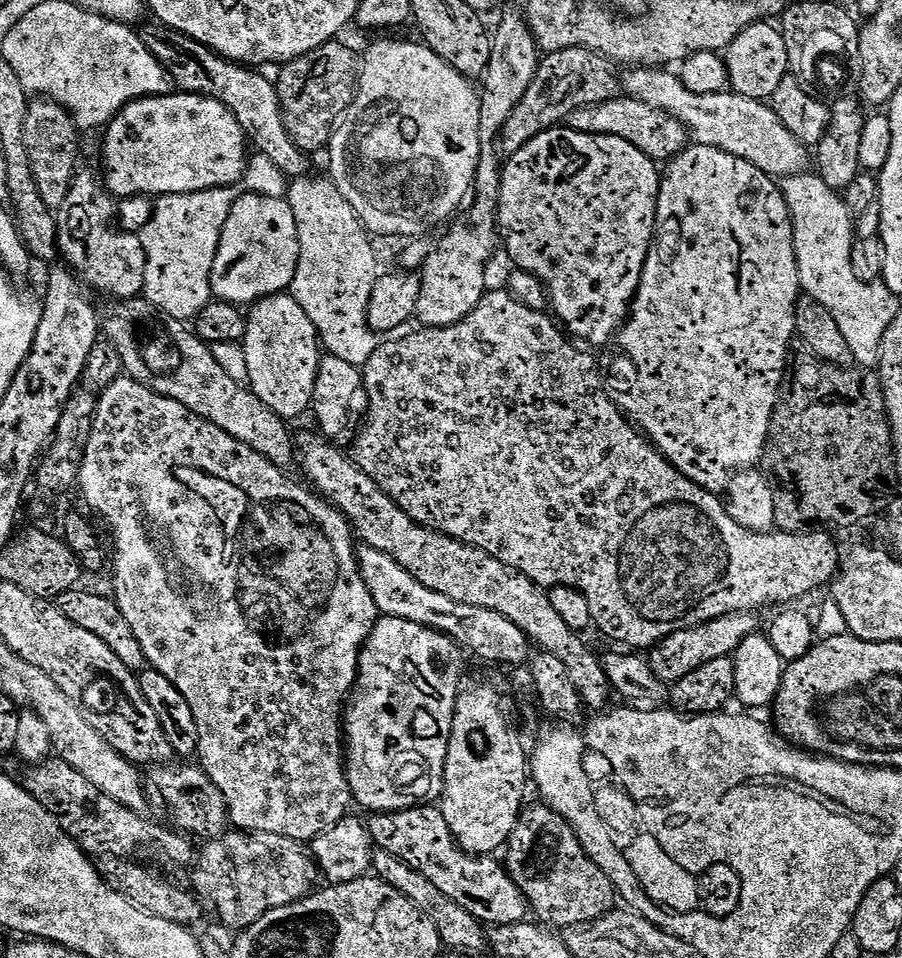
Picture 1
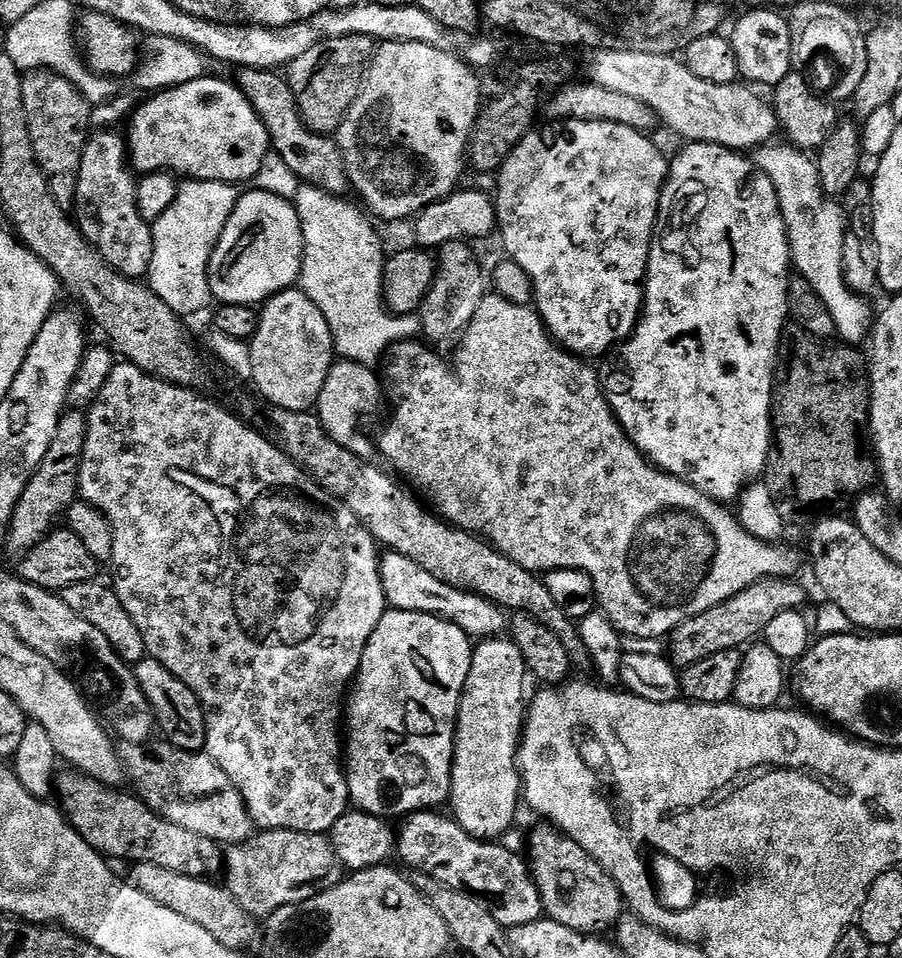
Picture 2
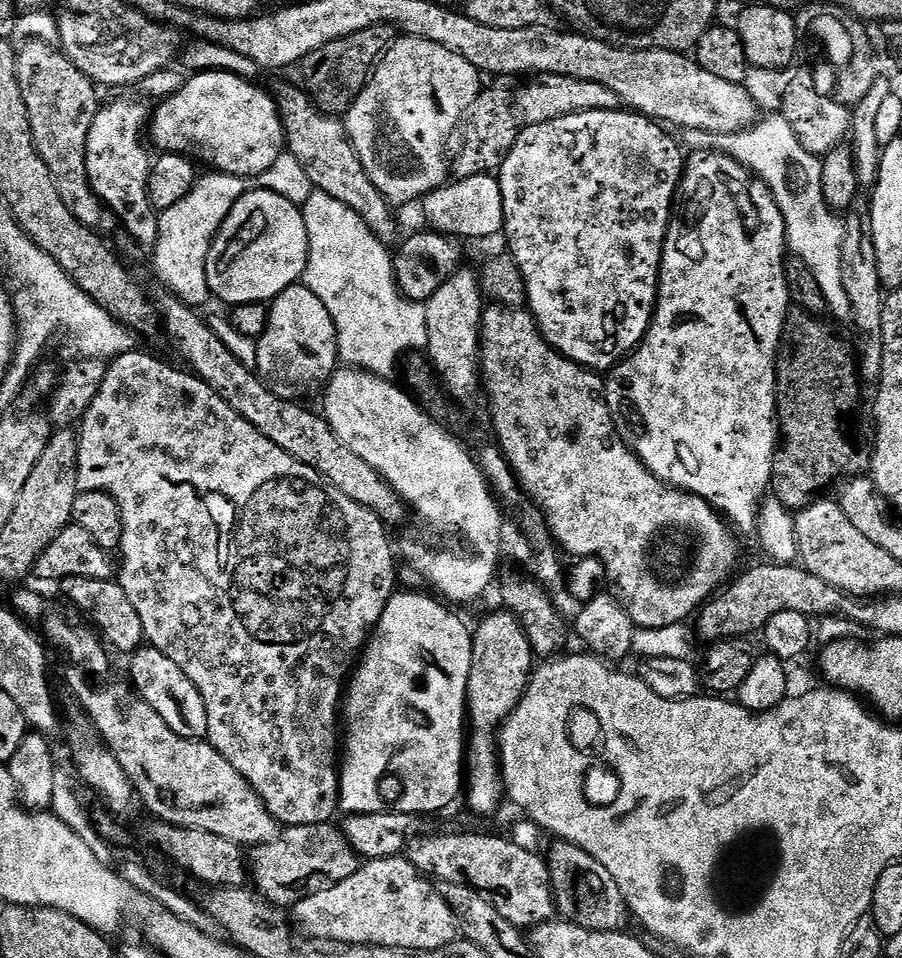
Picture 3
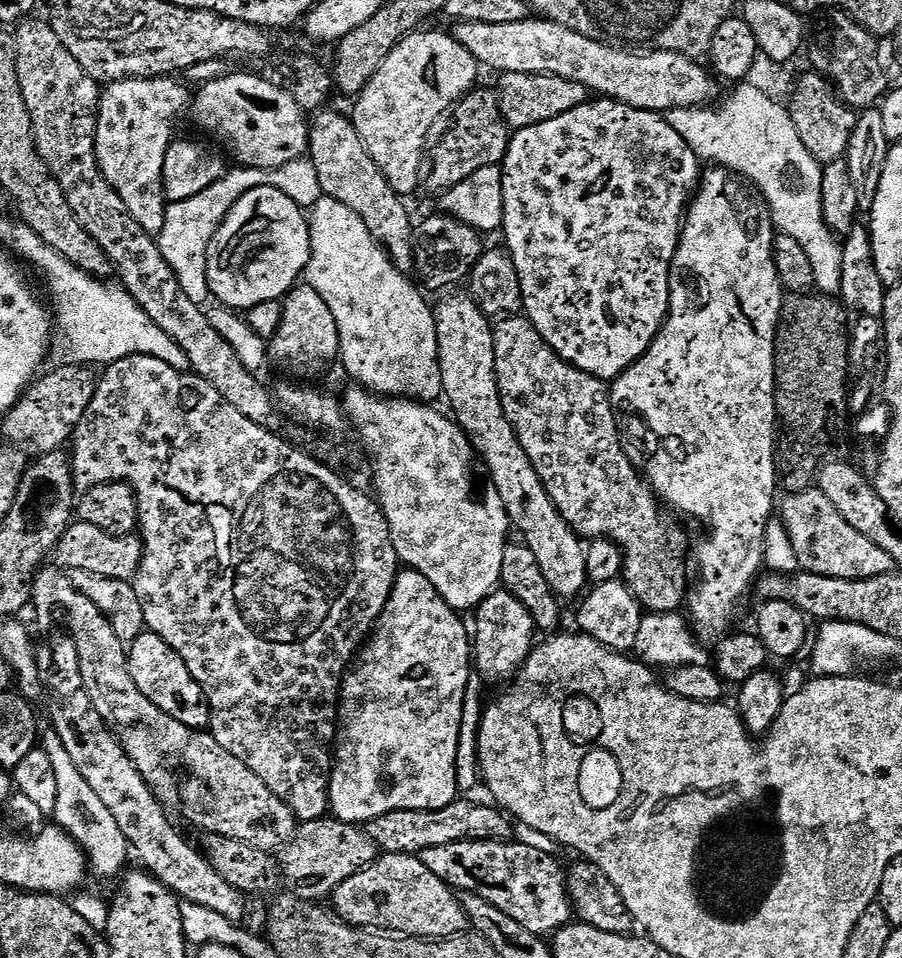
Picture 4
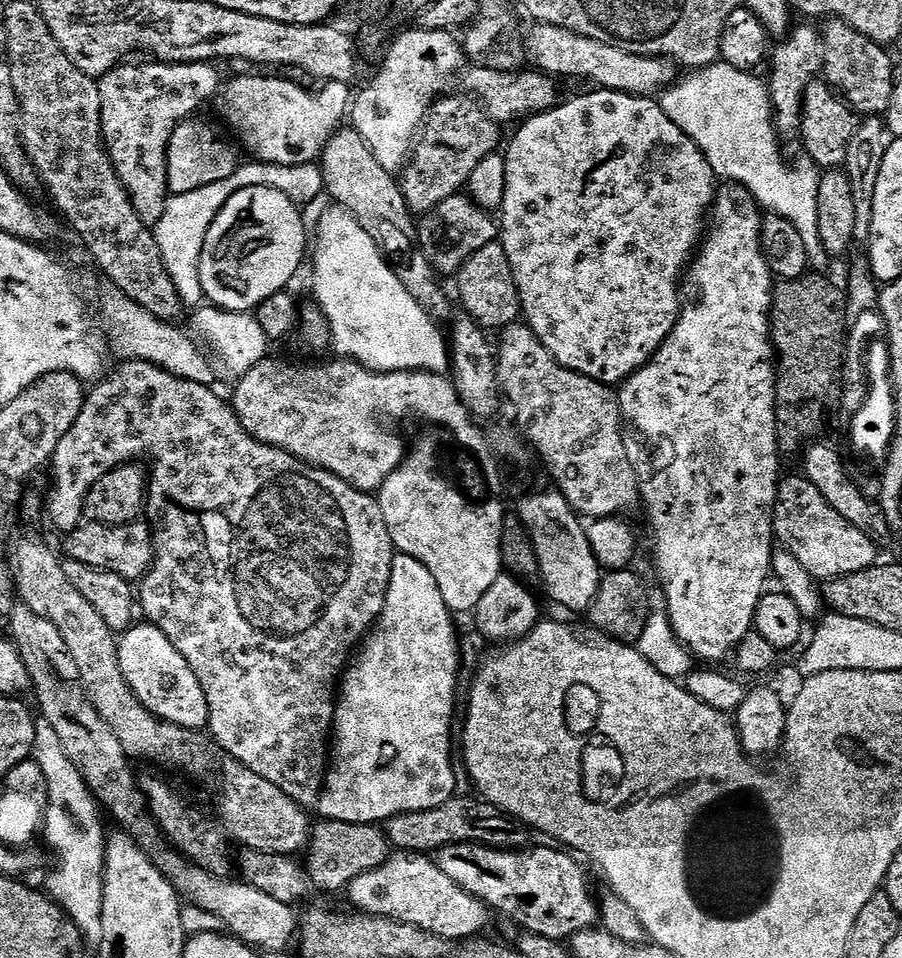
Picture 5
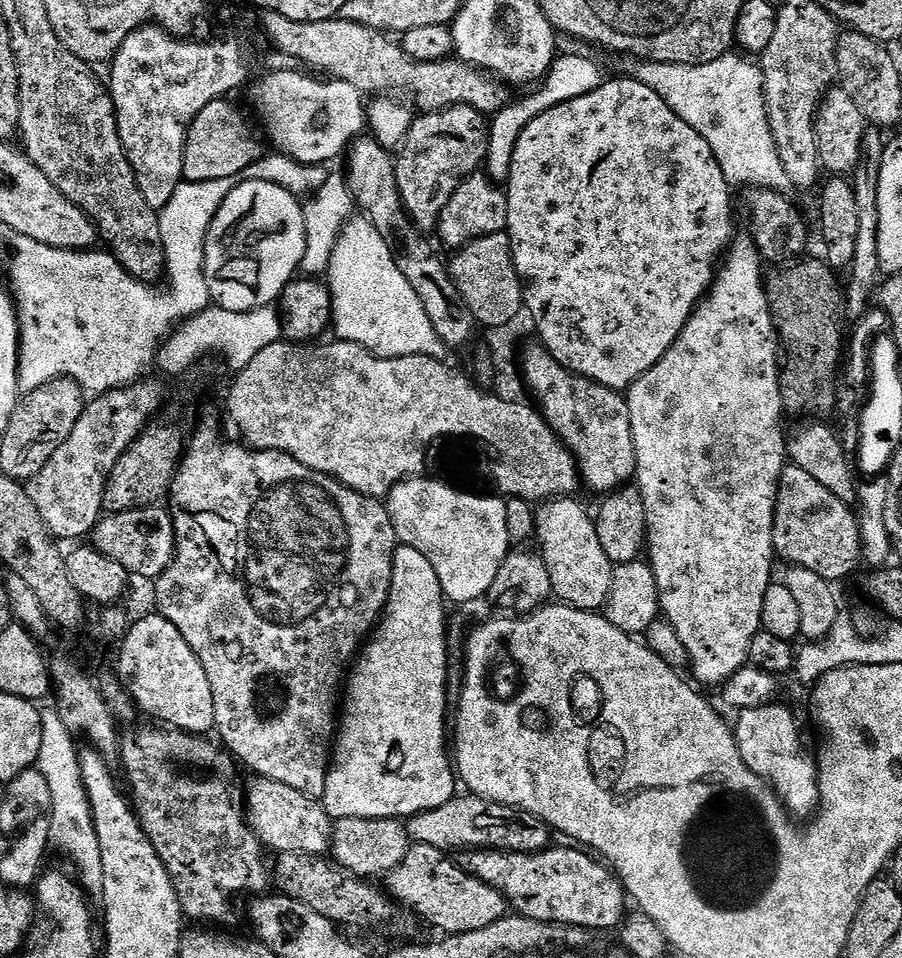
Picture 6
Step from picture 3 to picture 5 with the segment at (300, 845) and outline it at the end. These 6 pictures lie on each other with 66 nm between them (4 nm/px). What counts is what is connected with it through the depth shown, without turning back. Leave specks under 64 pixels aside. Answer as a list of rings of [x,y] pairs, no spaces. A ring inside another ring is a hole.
[[[321,819],[320,825],[313,827],[306,849],[306,871],[309,881],[320,888],[326,888],[330,892],[347,889],[349,882],[374,870],[386,863],[390,855],[388,833],[383,827],[374,824],[355,824],[354,822],[338,822],[337,820]]]

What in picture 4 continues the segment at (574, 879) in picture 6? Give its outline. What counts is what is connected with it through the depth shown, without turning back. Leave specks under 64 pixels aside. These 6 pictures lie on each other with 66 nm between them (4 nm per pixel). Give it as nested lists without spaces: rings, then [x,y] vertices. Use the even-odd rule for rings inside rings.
[[[463,840],[446,846],[430,846],[430,850],[419,853],[420,861],[430,870],[430,874],[438,874],[448,887],[461,893],[473,892],[475,896],[486,898],[490,906],[498,906],[502,914],[510,914],[514,922],[526,926],[541,938],[555,933],[558,928],[565,928],[573,923],[572,903],[568,901],[566,872],[548,852],[535,848],[532,844],[516,844],[502,840]]]

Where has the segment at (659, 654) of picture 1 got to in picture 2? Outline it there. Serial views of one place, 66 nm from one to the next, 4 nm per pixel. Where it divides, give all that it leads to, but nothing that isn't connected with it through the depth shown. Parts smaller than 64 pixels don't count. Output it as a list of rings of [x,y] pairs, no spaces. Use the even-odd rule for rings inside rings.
[[[792,578],[762,579],[741,594],[728,599],[721,606],[688,619],[669,637],[669,659],[677,669],[685,670],[718,652],[741,649],[753,643],[763,635],[771,619],[778,618],[778,614],[794,612],[805,607],[803,604],[807,602],[808,596],[804,593],[803,586],[795,584],[796,582]]]

